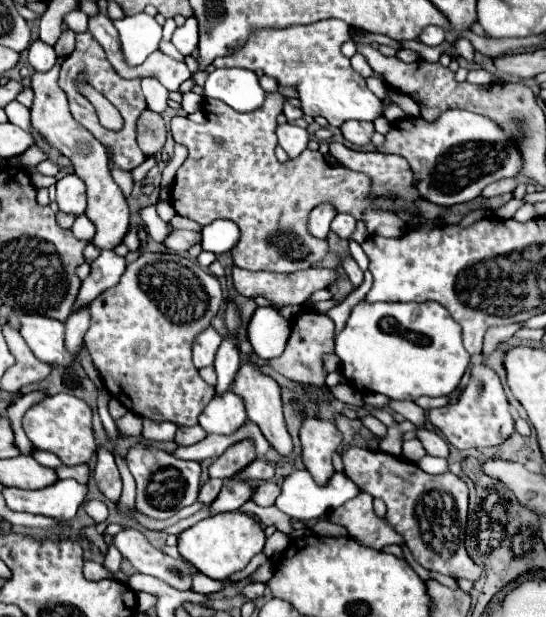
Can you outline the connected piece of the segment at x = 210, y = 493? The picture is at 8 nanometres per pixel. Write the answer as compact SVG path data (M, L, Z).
M208 480L208 482L200 488L200 496L198 496L198 500L200 500L202 504L210 504L210 502L214 502L216 496L218 496L218 492L220 492L220 488L222 488L222 480Z

